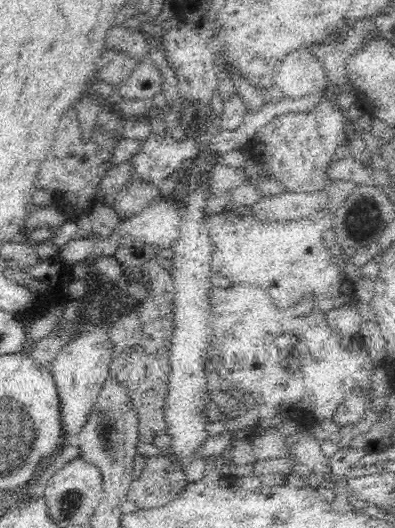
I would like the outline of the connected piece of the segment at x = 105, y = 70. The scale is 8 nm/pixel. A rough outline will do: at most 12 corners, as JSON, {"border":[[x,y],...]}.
{"border":[[105,49],[95,79],[115,87],[140,62],[128,53]]}

